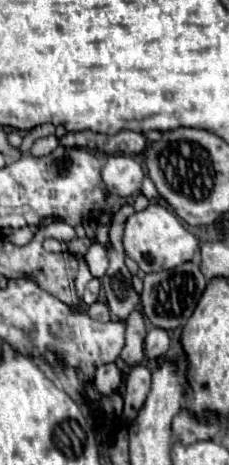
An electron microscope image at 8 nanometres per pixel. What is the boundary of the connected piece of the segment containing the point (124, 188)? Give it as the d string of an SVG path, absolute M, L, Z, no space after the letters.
M110 155L104 169L102 181L112 195L130 197L140 191L144 179L144 171L138 161L130 155Z

